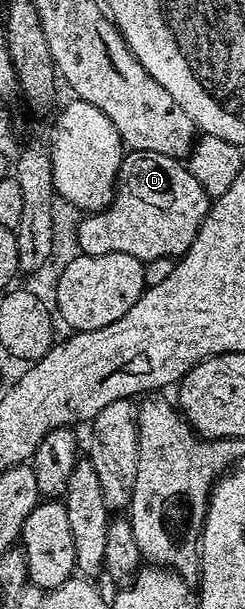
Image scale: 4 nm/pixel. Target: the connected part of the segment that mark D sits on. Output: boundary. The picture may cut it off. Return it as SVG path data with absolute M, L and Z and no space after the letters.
M159 151L126 152L121 158L121 169L117 173L117 187L113 194L113 202L107 209L90 212L81 221L77 229L77 245L81 253L87 255L135 255L140 261L154 261L164 257L180 259L189 252L191 243L197 238L197 232L209 214L211 199L207 191L203 191L203 183L195 179L188 164L184 160L159 155Z

